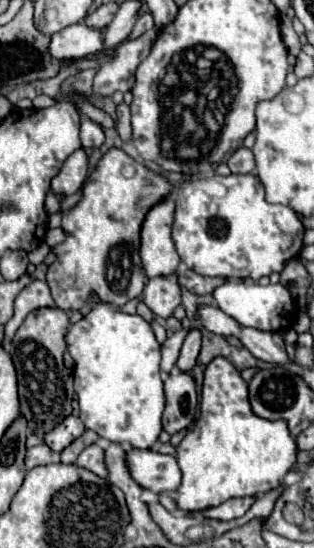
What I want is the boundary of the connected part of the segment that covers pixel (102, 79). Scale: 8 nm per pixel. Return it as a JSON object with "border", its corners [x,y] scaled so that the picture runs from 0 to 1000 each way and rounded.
{"border":[[[478,53],[433,71],[395,75],[376,86],[369,104],[331,111],[312,122],[293,166],[325,170],[325,173],[350,173],[363,166],[389,166],[389,170],[414,166],[427,159],[433,122],[478,97],[497,75],[497,64],[503,64],[503,53]]]}

